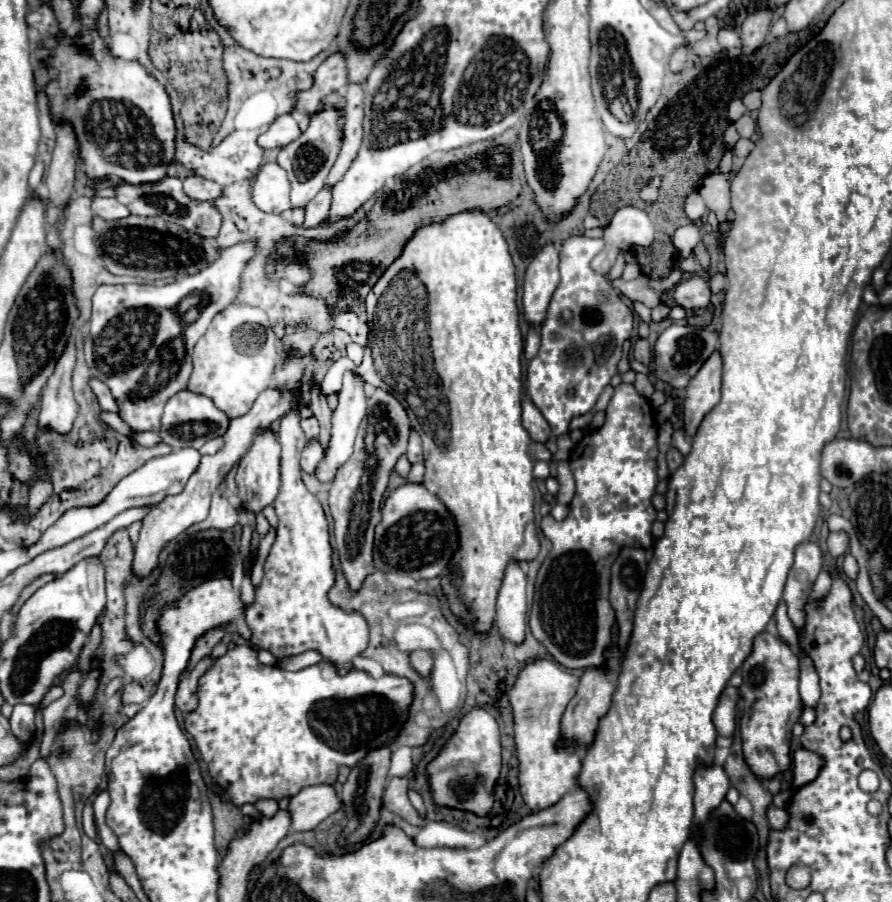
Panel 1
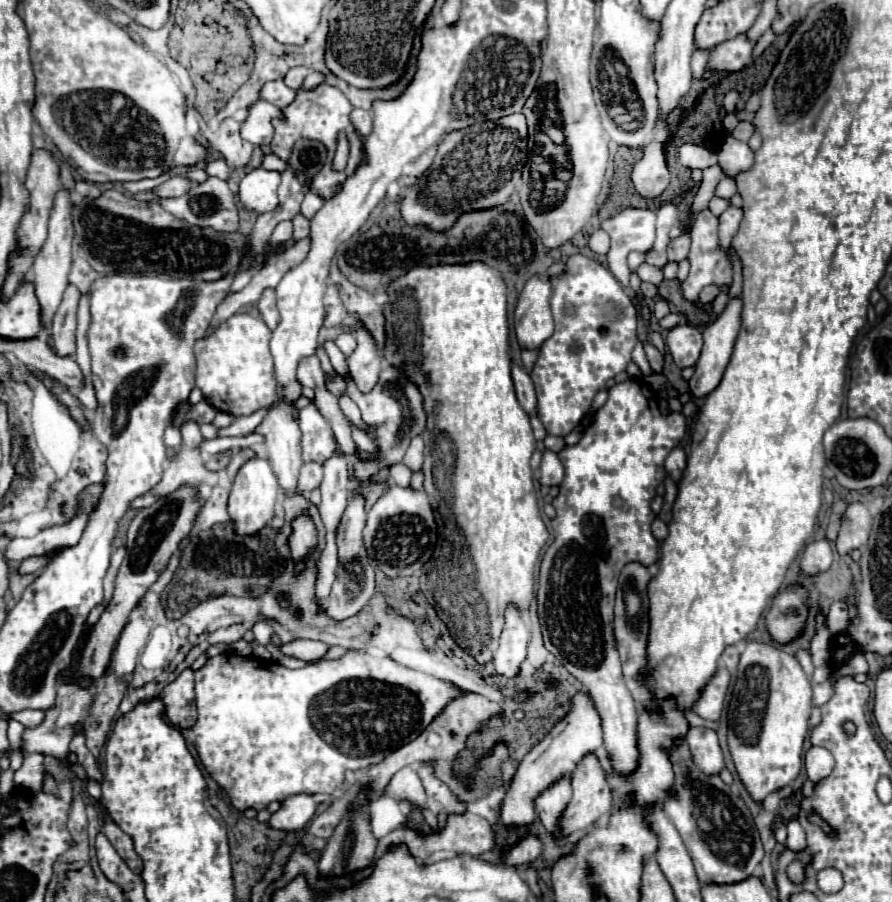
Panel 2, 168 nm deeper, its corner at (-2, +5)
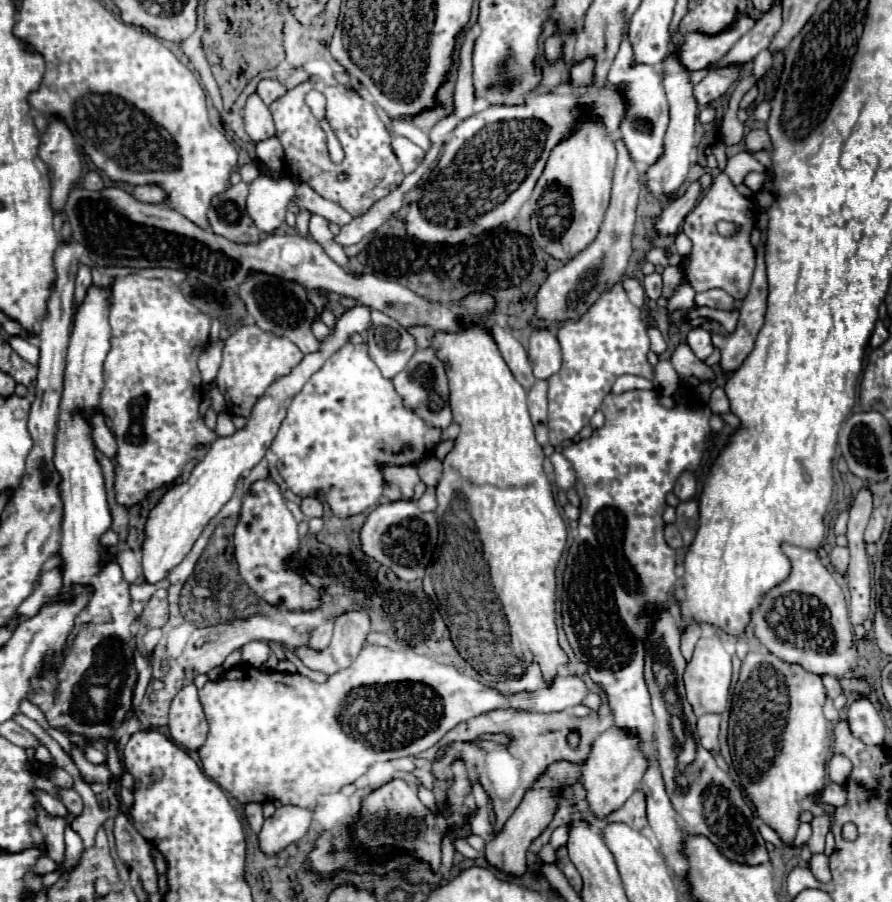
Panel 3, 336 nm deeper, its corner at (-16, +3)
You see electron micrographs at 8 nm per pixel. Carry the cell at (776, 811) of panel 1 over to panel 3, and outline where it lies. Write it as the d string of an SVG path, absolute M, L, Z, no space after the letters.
M822 852L822 854L812 854L808 866L812 868L814 876L816 876L820 882L832 880L832 876L830 876L830 872L828 872L828 856L826 856L824 852Z

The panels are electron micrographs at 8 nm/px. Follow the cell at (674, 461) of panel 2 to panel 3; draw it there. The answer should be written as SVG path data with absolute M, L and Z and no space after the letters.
M682 472L678 476L678 482L674 486L674 494L680 498L680 500L688 500L696 494L696 476L692 472Z

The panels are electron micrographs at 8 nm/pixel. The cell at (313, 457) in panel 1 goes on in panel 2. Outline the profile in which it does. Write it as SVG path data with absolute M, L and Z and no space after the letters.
M316 462L304 464L300 470L300 476L298 476L298 492L302 492L302 494L312 492L314 488L320 486L322 476L324 476L324 470L320 464L316 464Z

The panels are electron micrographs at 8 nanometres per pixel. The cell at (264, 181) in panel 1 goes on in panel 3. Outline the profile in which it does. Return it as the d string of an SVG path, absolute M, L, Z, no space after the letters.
M258 176L250 184L250 194L246 208L258 230L274 232L282 222L288 210L288 204L294 196L294 182L290 178L272 178Z

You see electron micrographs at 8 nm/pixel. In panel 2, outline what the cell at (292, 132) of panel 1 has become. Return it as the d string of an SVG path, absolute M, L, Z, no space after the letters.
M258 100L248 108L248 116L240 126L240 134L242 138L246 138L248 142L252 142L254 146L264 146L272 142L272 134L274 134L274 126L272 126L272 118L282 118L282 112L278 110L278 106L266 102L266 100Z

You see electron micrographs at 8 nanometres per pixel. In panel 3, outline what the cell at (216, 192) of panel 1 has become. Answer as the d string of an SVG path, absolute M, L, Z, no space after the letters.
M136 186L134 188L134 196L140 202L150 202L150 204L166 204L168 202L168 194L160 188L160 186Z

